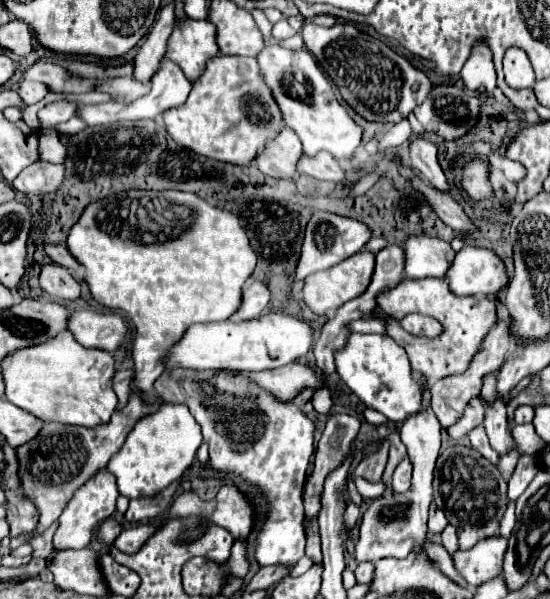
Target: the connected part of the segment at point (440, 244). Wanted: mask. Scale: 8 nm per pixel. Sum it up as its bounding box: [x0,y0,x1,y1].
[404,236,454,278]

